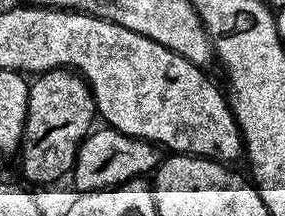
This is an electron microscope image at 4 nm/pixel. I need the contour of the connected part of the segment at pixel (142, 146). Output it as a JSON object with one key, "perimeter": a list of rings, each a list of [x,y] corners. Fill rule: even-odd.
{"perimeter":[[[107,125],[101,128],[101,131],[93,130],[80,142],[76,164],[70,172],[70,180],[72,179],[73,185],[77,187],[77,192],[105,191],[111,187],[121,187],[124,183],[151,176],[160,166],[162,151],[155,143],[135,139]]]}

